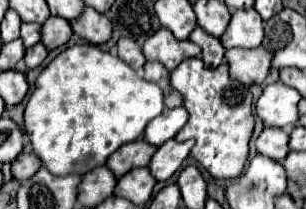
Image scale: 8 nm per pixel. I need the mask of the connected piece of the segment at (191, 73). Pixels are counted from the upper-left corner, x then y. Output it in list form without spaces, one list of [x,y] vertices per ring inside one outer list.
[[[188,58],[170,74],[172,86],[184,96],[184,108],[190,118],[186,126],[176,134],[176,140],[196,140],[192,156],[214,176],[214,178],[236,178],[244,170],[248,160],[248,142],[254,130],[252,114],[252,92],[228,76],[228,62],[224,60],[218,68],[206,68],[200,58]]]

